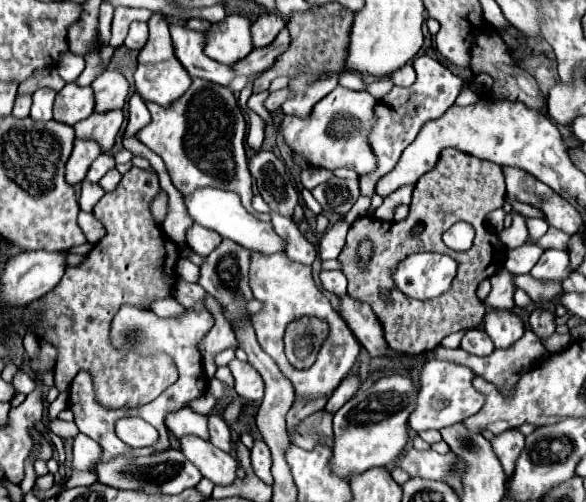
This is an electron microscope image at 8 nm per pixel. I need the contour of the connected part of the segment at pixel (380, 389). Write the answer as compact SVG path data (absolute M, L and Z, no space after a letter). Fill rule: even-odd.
M391 375L379 379L365 391L357 391L337 415L333 415L335 445L329 469L345 481L369 471L373 467L385 467L395 461L407 445L407 419L415 409L417 389L409 377Z

